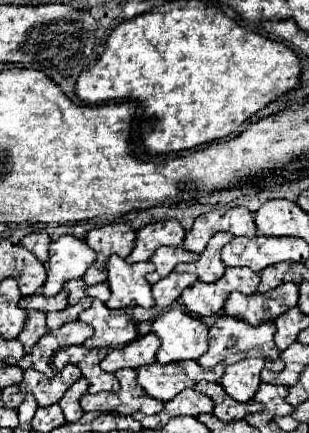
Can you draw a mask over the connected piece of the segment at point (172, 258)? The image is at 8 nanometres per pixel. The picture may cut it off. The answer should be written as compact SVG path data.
M159 247L151 257L151 261L155 263L157 269L147 275L147 281L151 285L155 285L159 279L167 277L175 269L177 263L191 263L197 259L199 259L197 253L189 253L183 247Z

